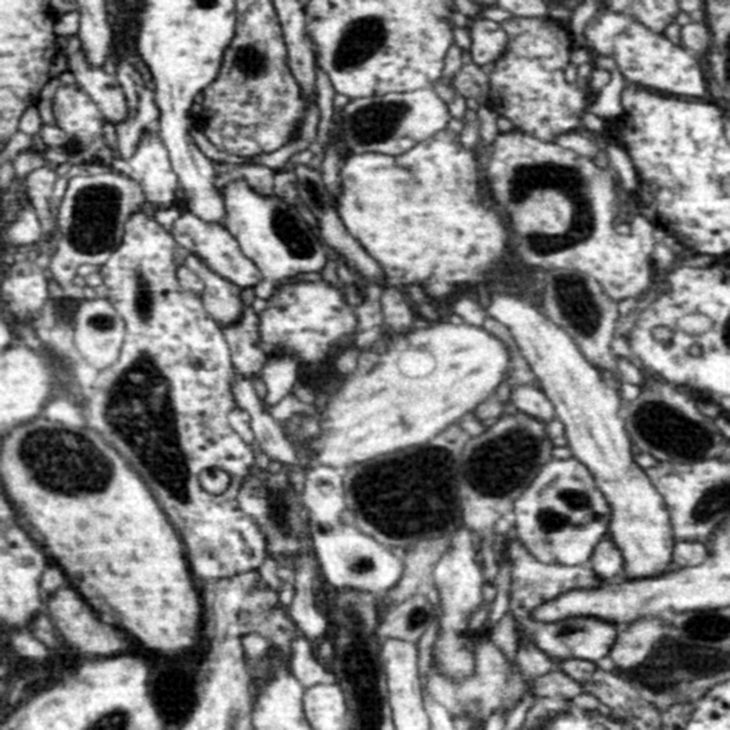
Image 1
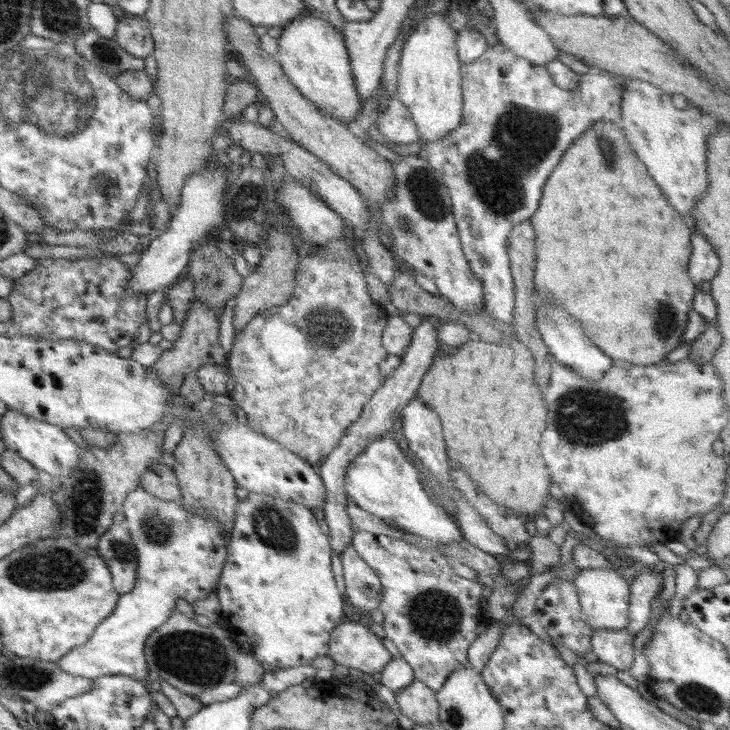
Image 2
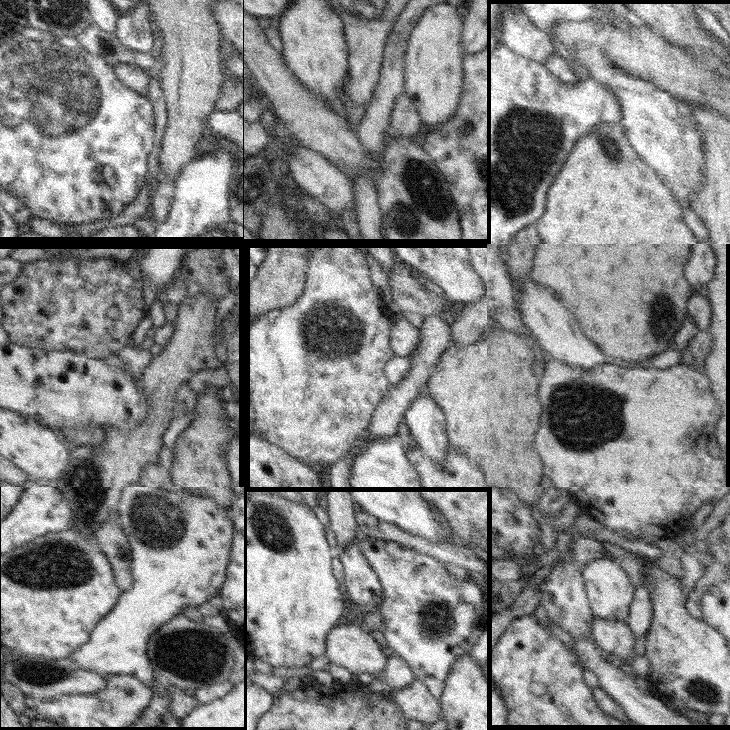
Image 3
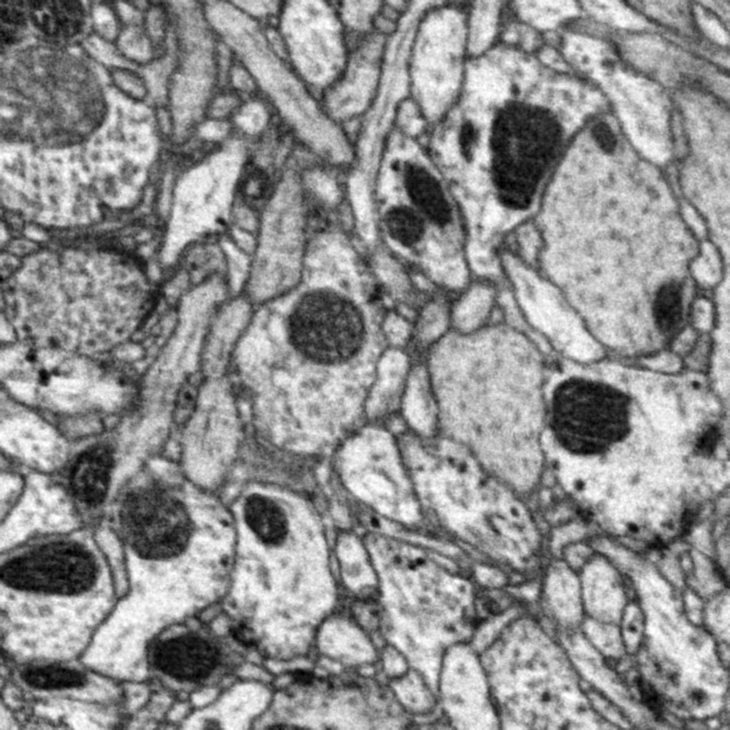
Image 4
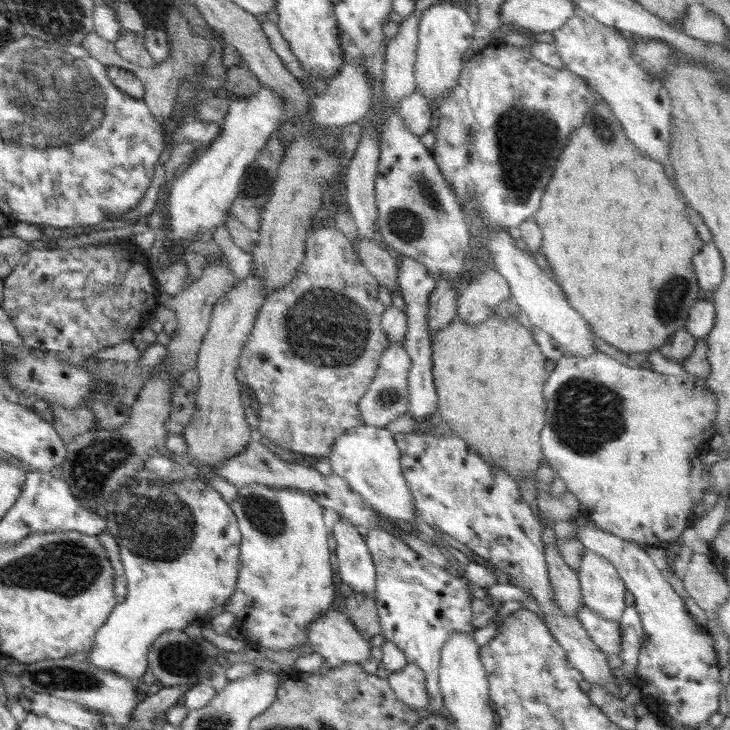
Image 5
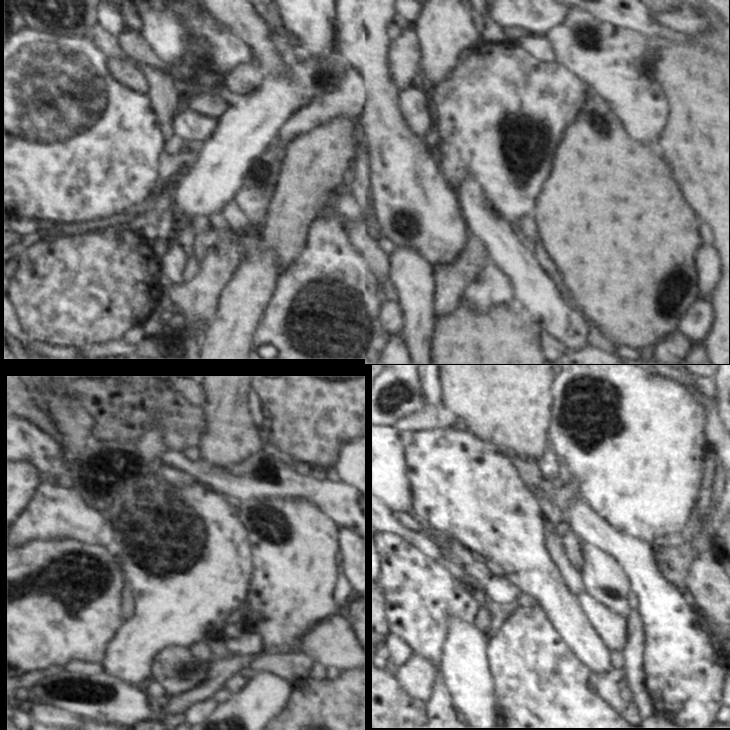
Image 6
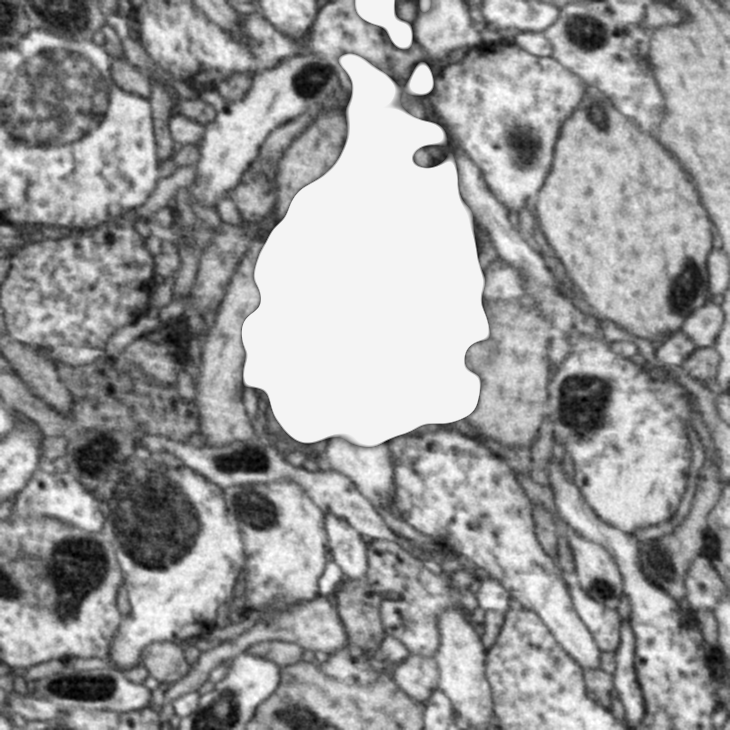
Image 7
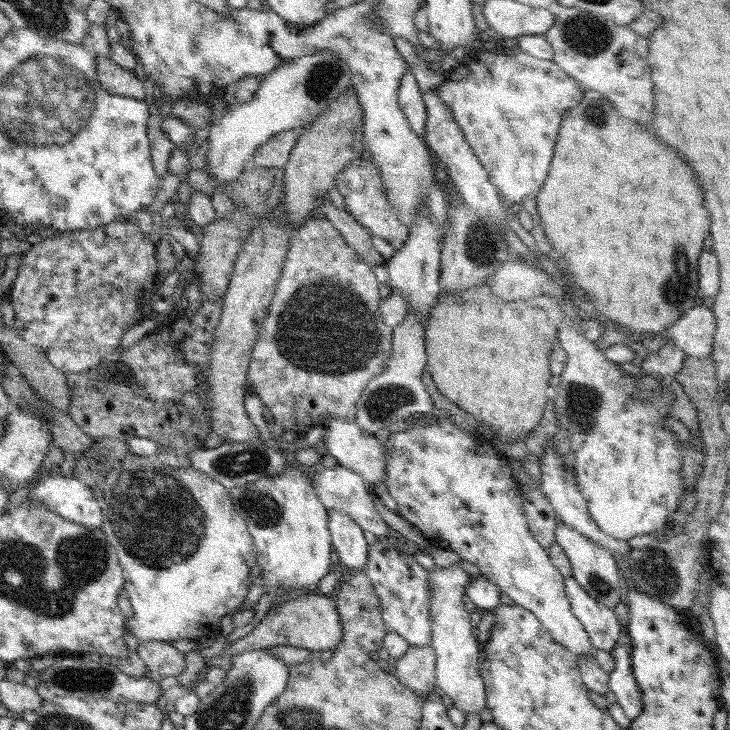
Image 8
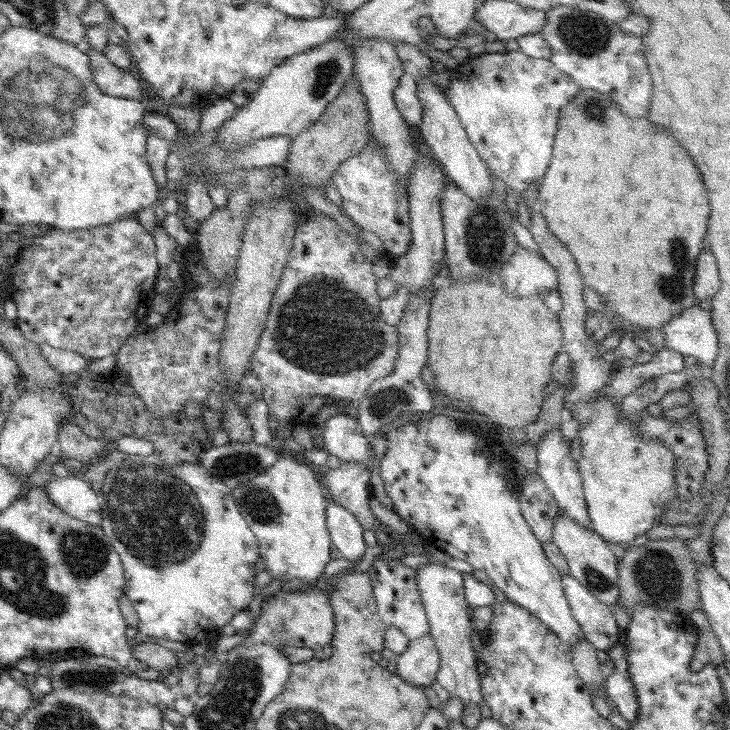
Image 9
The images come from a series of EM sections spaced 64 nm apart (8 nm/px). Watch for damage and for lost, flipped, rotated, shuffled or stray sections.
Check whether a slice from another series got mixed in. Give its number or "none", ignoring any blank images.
1

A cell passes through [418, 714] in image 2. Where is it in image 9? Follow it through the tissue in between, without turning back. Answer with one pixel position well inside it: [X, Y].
[419, 665]

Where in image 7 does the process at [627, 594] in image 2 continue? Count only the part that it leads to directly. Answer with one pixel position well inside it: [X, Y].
[596, 572]

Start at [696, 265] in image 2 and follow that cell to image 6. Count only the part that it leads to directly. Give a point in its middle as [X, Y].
[708, 264]

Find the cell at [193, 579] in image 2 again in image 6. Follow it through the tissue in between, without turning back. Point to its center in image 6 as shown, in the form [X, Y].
[189, 559]

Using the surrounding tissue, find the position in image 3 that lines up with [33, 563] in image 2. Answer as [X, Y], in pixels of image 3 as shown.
[34, 560]

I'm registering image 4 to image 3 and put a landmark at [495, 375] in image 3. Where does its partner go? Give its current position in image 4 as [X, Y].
[499, 375]

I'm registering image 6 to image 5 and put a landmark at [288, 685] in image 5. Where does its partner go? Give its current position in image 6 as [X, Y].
[295, 696]

